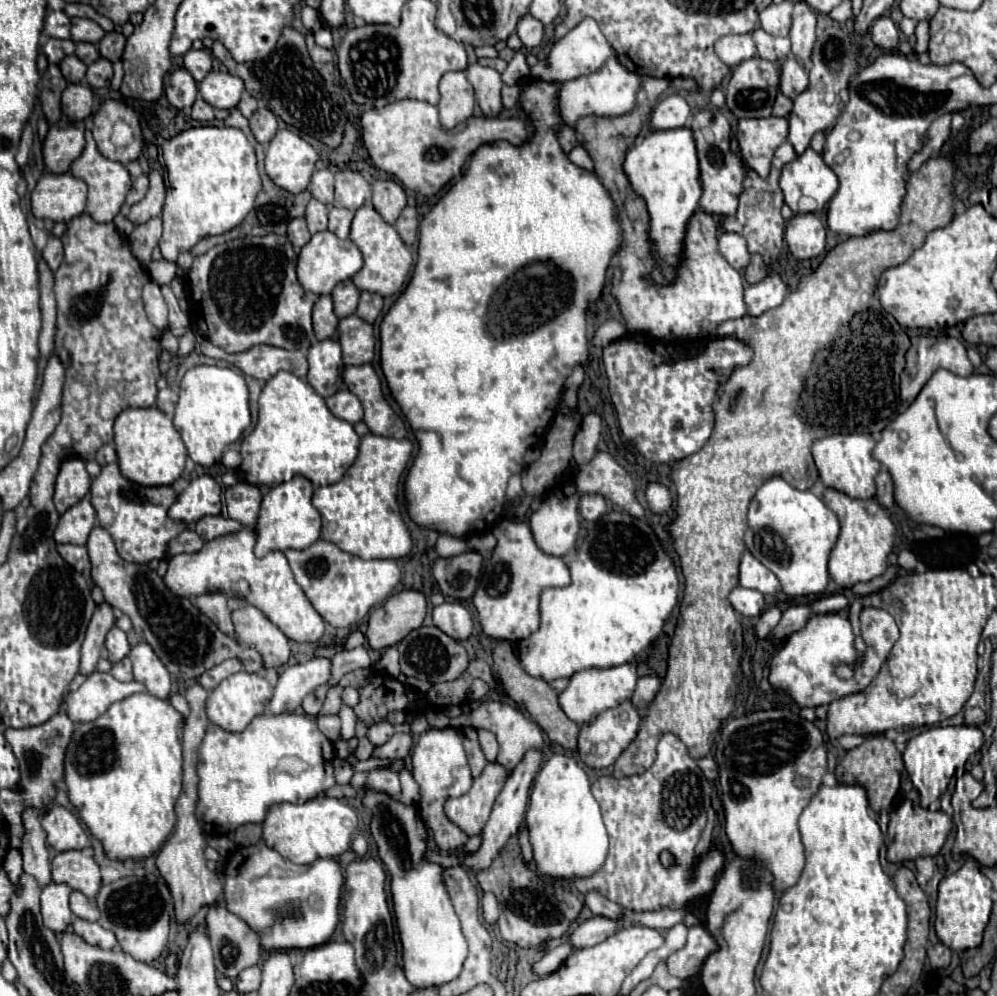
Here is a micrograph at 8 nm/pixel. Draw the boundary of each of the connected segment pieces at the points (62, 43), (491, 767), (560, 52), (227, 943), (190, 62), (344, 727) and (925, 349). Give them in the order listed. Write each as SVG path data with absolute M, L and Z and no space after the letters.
M49 38L43 46L43 52L47 56L47 60L51 64L59 64L65 56L75 52L75 42L73 40L57 40L57 38Z
M497 762L487 764L483 774L477 780L473 780L473 786L467 794L459 798L447 798L445 816L453 824L457 824L467 836L481 834L505 780L507 772L503 766L499 766Z
M585 18L581 20L567 36L563 36L559 42L553 44L553 50L549 54L549 60L547 62L537 62L533 68L531 68L531 76L537 78L537 80L559 80L559 82L565 82L565 80L573 80L573 78L579 78L579 76L585 76L585 74L591 74L593 70L601 68L603 62L607 58L615 56L613 48L609 46L607 38L603 36L599 24L593 20L593 18Z
M211 906L209 908L209 912L207 912L207 932L209 932L211 944L213 944L213 952L215 952L215 968L221 976L235 980L241 970L259 964L261 944L259 944L257 934L245 922L241 922L241 918L231 914L227 908L223 908L223 906Z
M189 50L185 56L185 68L191 72L191 76L201 82L201 78L205 78L205 74L211 70L211 54L207 50Z
M343 706L341 712L339 712L339 716L341 716L341 736L345 740L349 740L353 736L353 724L355 724L357 716L355 716L353 708L349 708L349 706Z
M937 336L937 338L919 338L909 350L907 350L907 356L905 356L907 364L901 372L901 404L907 408L913 398L917 398L917 394L921 392L921 388L925 386L925 382L931 378L931 374L939 368L945 368L945 370L951 370L953 374L957 376L969 376L973 372L973 364L969 362L967 358L967 350L965 346L957 340L957 338L951 338L951 336Z

